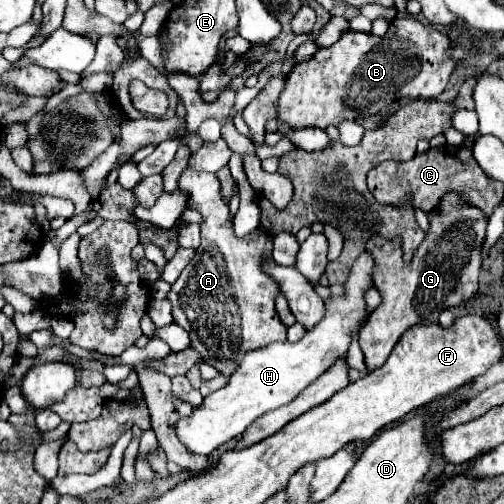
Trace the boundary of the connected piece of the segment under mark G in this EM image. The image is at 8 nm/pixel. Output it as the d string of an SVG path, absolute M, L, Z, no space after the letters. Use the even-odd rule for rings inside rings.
M449 191L443 195L439 207L429 213L429 229L409 263L403 261L401 237L387 241L385 237L375 235L367 241L365 247L371 249L375 261L379 261L375 287L381 293L381 305L371 313L371 321L359 331L359 345L365 353L369 371L387 361L391 349L411 325L433 325L443 309L463 305L477 293L485 229L487 215L481 209L467 205L457 191Z

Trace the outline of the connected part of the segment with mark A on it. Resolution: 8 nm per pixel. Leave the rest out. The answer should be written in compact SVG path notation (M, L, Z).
M185 167L179 177L179 189L187 193L189 209L199 211L203 221L201 245L169 293L173 321L189 333L191 347L201 353L205 363L221 375L231 377L247 351L287 339L287 327L275 309L275 299L281 289L277 281L263 271L263 261L273 255L273 241L263 227L253 229L245 237L235 235L233 215L229 203L223 201L221 181L215 173Z

